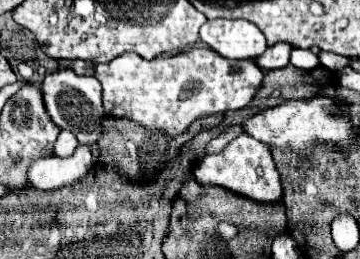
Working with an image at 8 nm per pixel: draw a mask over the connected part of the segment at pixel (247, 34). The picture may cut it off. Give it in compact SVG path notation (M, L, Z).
M215 19L201 27L201 39L217 53L227 59L249 59L259 57L267 41L263 33L251 21Z

